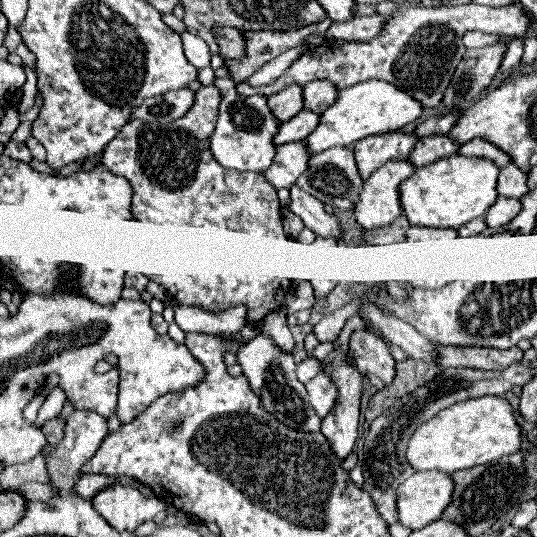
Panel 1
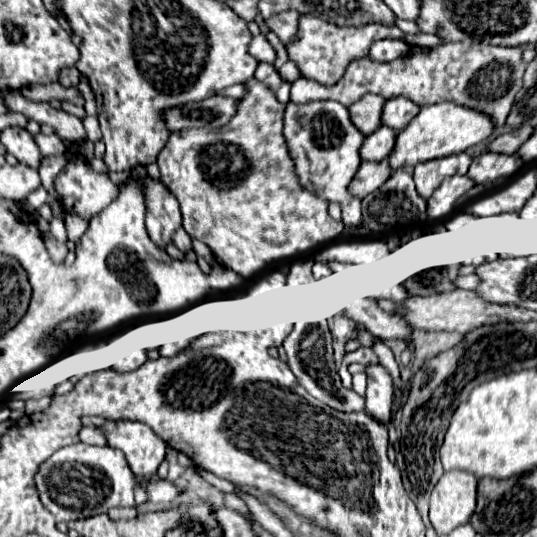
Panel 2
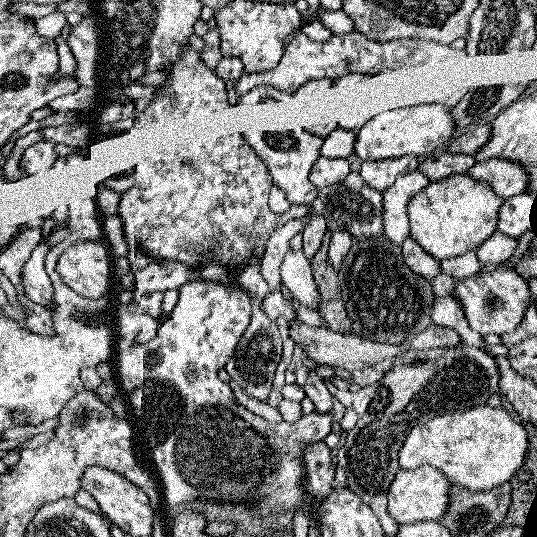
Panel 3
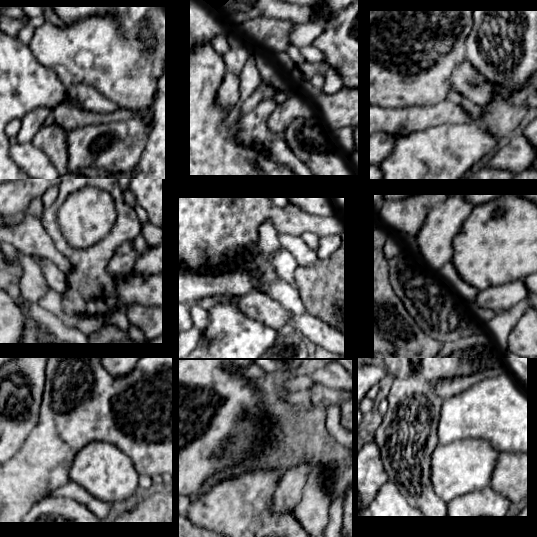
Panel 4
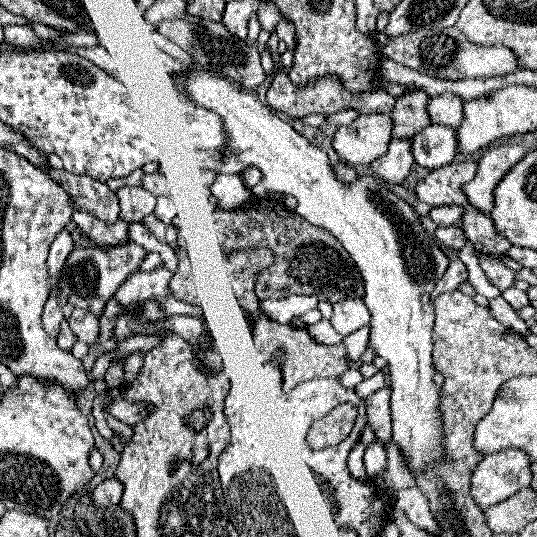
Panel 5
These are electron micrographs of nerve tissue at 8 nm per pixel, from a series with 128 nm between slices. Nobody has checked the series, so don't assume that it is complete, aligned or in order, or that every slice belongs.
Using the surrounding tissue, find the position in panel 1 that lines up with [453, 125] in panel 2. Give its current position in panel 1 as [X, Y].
[393, 101]

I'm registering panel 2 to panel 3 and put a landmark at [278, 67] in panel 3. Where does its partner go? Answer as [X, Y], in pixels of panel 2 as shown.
[340, 82]

